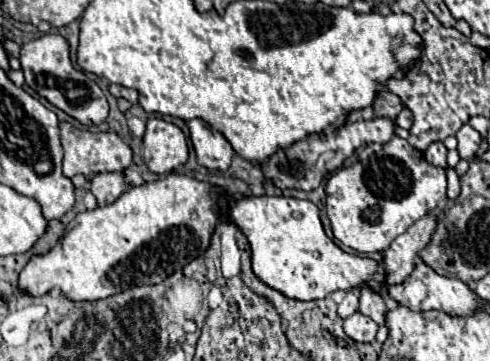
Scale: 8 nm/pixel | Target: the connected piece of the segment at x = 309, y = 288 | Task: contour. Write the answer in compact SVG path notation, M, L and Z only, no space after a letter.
M242 197L238 201L228 203L228 219L234 221L244 235L250 241L252 247L252 269L256 277L260 277L266 285L272 289L284 293L290 299L300 299L300 301L312 301L312 299L324 299L332 291L350 291L368 285L370 281L376 283L376 293L380 295L390 295L396 299L400 305L406 303L402 297L400 285L388 285L386 275L380 269L380 263L370 259L370 257L358 257L342 251L322 229L320 223L320 211L312 201L302 201L302 199L292 199L292 197Z

